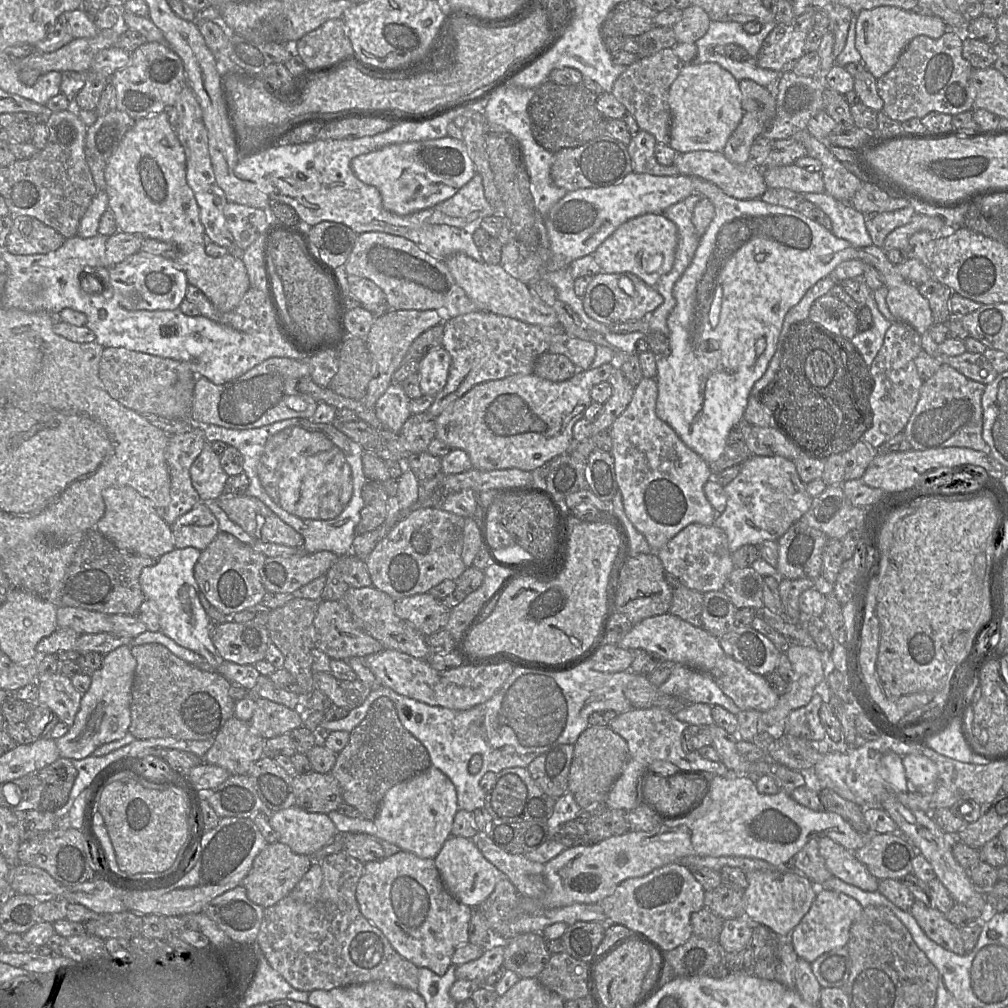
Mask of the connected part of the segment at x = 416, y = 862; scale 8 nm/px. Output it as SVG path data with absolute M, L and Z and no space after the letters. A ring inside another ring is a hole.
M399 851L383 860L365 863L356 899L362 915L382 931L402 957L439 976L447 972L455 950L469 942L469 923L474 909L448 892L434 859Z

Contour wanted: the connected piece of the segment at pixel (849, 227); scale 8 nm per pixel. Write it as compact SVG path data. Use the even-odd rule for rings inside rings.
M825 191L805 193L805 200L816 204L831 219L831 232L838 238L847 240L857 248L873 244L866 229L866 215L854 209L849 202L841 202Z

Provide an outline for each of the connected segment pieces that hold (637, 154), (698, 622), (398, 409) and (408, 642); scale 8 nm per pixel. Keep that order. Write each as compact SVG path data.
M639 130L636 134L632 135L627 147L632 161L633 172L655 176L674 176L680 174L674 164L666 166L658 163L654 154L656 144L655 137L644 130Z
M666 572L666 580L672 590L670 613L696 627L703 627L703 594L688 588L679 578Z
M390 384L374 407L382 428L400 433L402 426L411 416L409 410L410 400L401 384Z
M373 585L360 588L350 587L343 595L342 601L349 608L360 628L378 640L383 649L393 649L418 659L429 660L432 652L427 644L427 636L396 614L395 600L390 595Z

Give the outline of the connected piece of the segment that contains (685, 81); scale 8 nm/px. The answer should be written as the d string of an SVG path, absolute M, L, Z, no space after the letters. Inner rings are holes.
M685 64L669 89L669 146L678 153L699 150L723 152L729 137L743 117L741 100L739 82L719 64Z

